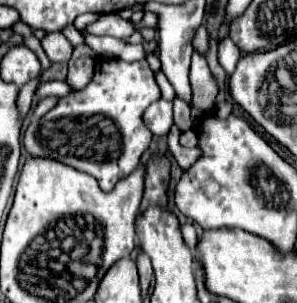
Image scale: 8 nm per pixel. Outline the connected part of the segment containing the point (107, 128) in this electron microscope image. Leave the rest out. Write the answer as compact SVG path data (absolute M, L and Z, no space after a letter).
M97 60L95 76L87 88L61 98L41 120L31 120L23 136L23 146L33 158L51 158L91 174L97 178L99 188L109 192L141 164L141 154L153 138L151 130L143 124L143 112L159 96L159 86L147 60Z

